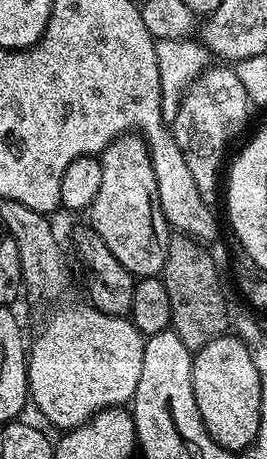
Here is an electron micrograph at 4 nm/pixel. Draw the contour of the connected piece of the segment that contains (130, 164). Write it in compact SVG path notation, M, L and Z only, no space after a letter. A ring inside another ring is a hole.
M126 134L115 138L99 156L103 166L103 179L95 202L87 210L88 223L107 242L107 250L115 254L134 276L161 276L169 249L171 229L165 221L163 206L159 202L159 186L155 166L143 137Z

